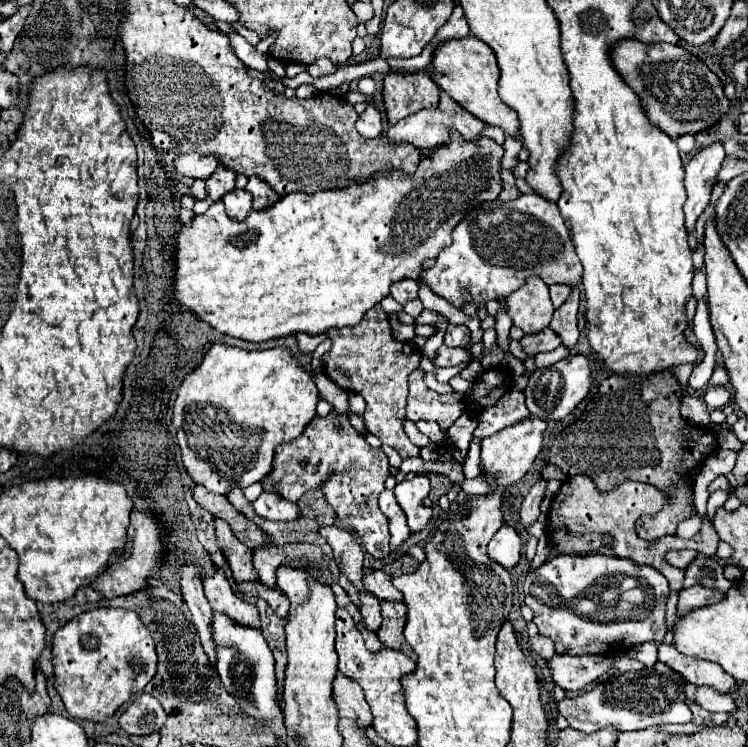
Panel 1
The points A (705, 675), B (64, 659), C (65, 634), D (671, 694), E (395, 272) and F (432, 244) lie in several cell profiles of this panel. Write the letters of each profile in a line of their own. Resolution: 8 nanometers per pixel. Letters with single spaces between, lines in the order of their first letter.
A
B C
D
E F

